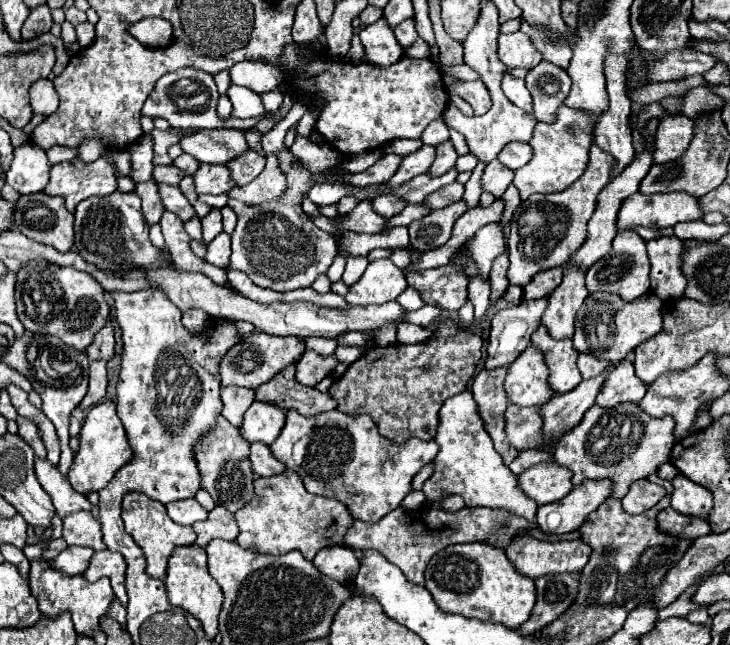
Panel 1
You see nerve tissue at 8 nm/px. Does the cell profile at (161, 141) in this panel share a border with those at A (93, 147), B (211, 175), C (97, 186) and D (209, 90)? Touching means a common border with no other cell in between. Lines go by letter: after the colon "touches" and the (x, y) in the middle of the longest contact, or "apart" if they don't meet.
A: apart
B: apart
C: apart
D: touches (185, 128)

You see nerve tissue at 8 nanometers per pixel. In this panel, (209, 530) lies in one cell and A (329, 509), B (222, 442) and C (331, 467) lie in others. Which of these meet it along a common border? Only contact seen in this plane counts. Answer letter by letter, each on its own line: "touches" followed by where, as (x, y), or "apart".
A: touches (237, 526)
B: touches (225, 508)
C: apart

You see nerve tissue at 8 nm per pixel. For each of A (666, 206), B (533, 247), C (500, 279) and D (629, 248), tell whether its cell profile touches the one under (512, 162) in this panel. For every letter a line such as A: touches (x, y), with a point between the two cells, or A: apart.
A: apart
B: apart
C: apart
D: apart

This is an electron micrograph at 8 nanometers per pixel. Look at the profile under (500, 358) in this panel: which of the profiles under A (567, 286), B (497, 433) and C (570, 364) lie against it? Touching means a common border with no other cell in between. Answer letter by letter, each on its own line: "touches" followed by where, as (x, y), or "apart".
A: touches (544, 310)
B: touches (495, 368)
C: touches (533, 333)

